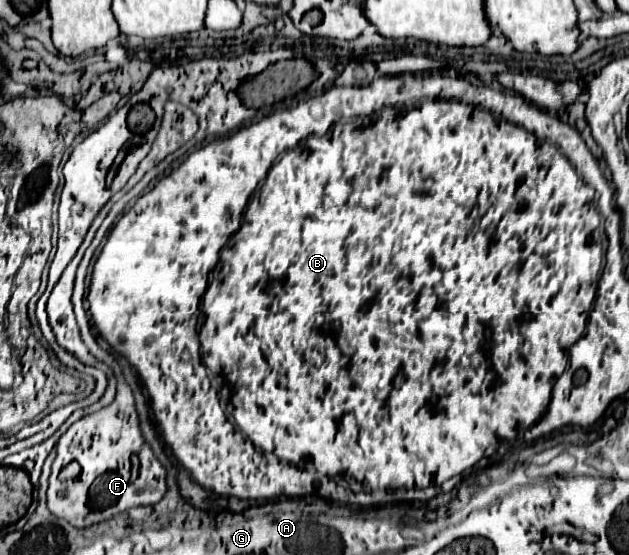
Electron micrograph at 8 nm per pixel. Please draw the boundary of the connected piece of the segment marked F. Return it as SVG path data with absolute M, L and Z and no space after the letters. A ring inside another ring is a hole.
M133 194L123 196L109 212L109 216L105 218L103 226L99 228L93 244L87 248L79 270L77 270L77 278L75 278L75 292L73 292L73 306L75 306L75 314L77 314L77 322L81 328L81 338L87 344L89 352L107 362L115 376L117 376L117 396L113 400L113 404L109 404L107 408L101 408L99 412L87 414L81 420L77 420L57 442L57 458L53 462L53 474L49 478L49 490L47 490L47 506L49 510L57 516L67 520L69 524L73 524L75 528L85 528L91 524L99 524L103 520L107 520L113 514L125 512L129 508L135 506L147 506L147 504L157 504L165 492L167 492L167 472L163 468L163 464L157 460L157 456L153 454L153 450L149 448L149 444L145 444L143 436L141 436L141 428L139 428L139 416L135 410L135 400L133 400L133 392L129 388L129 384L125 384L123 378L123 366L111 356L107 354L95 340L95 336L91 334L89 328L89 320L87 320L87 312L83 306L83 296L85 296L85 276L87 276L87 268L89 262L93 258L95 248L99 246L99 242L103 240L105 232L109 230L109 226L113 224L113 220L119 216L119 212L123 212L123 208L127 206L127 202L133 198ZM77 462L81 472L77 478L67 480L61 478L61 472L71 464ZM93 488L93 502L89 500L89 490Z

